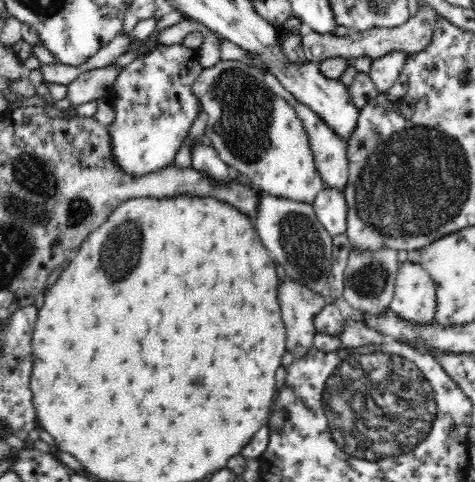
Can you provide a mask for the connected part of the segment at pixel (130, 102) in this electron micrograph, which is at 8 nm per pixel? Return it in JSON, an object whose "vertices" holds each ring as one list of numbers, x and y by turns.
{"vertices":[[183,45,163,47,134,59,123,67,110,87,114,98,114,118,107,125,110,138,112,164,128,178,142,178,169,167,198,110,198,98,193,95,193,85,203,73,198,52]]}

